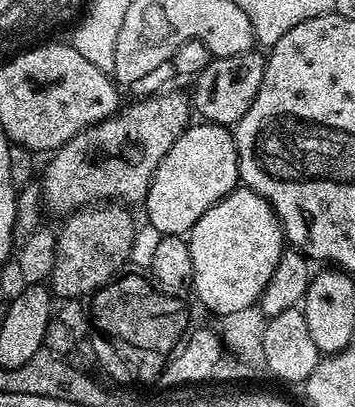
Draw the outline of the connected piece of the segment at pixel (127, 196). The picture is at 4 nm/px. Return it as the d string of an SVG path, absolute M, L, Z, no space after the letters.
M162 90L156 95L134 99L113 115L84 128L48 157L49 165L39 176L41 198L46 209L68 214L88 209L98 202L140 205L149 193L159 162L190 127L191 100L181 92Z

